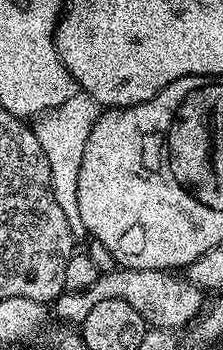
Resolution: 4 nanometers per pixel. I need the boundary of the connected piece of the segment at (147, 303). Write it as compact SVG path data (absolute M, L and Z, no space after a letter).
M117 267L109 273L101 273L97 281L90 283L90 287L82 287L82 291L61 293L54 302L54 308L65 326L79 327L84 324L86 315L90 315L90 310L105 299L122 299L122 303L130 303L130 307L142 315L145 326L173 331L180 331L183 325L191 326L206 305L205 290L194 287L173 272Z

